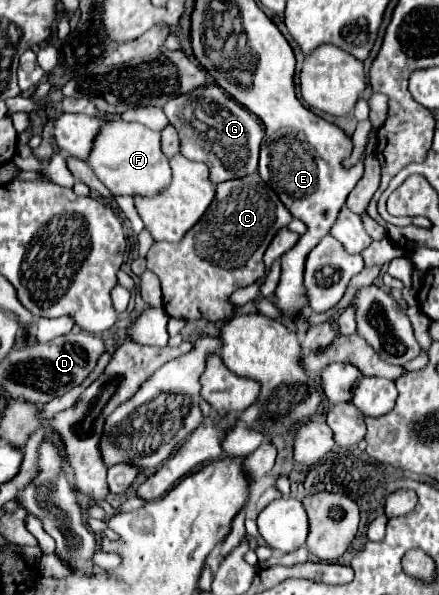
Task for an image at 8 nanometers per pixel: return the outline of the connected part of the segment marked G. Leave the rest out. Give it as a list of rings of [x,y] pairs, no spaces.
[[[208,82],[204,88],[172,98],[162,106],[162,110],[180,136],[180,154],[188,160],[204,162],[214,184],[256,172],[260,144],[266,134],[264,126],[218,84]]]

